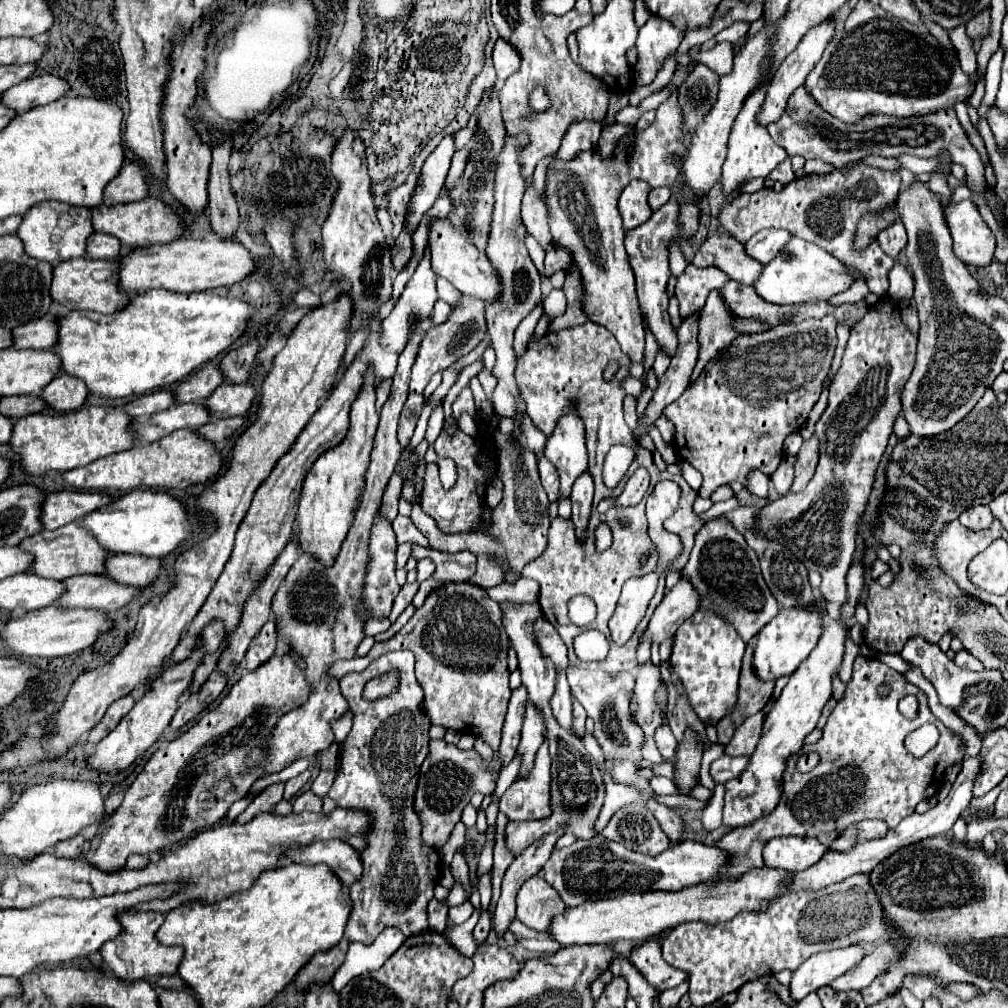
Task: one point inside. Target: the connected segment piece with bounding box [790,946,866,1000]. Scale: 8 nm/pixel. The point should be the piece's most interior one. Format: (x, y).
(820, 969)

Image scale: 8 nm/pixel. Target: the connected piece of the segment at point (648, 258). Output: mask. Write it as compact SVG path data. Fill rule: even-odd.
M670 200L664 204L660 210L656 210L648 222L640 224L636 230L628 230L628 236L624 240L626 254L630 260L630 266L636 274L636 292L640 300L640 308L648 318L648 326L654 332L660 348L664 348L670 356L674 354L678 340L676 332L672 330L670 318L668 318L668 294L666 294L666 284L670 278L670 268L668 268L668 240L676 238L676 232L680 232L680 204L676 200Z

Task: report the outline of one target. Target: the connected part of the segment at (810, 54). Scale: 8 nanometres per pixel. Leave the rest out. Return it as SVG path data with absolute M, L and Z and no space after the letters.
M824 20L824 22L816 24L816 28L810 28L808 34L804 34L804 40L800 40L800 44L796 46L796 50L786 56L784 64L780 64L780 68L776 70L776 76L772 78L772 84L768 86L768 94L766 94L766 100L764 100L764 108L762 108L762 112L758 114L758 122L760 122L760 124L768 126L770 122L776 122L776 120L782 116L790 94L792 94L800 84L804 84L808 72L814 68L814 64L816 64L816 62L820 60L820 56L824 54L824 48L826 48L828 40L832 38L834 30L836 30L836 22L834 22L834 20Z

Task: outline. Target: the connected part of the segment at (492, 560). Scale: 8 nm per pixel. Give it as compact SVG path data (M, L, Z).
M496 432L494 440L496 444L502 444L498 454L498 478L504 484L504 498L492 510L490 524L486 524L484 530L472 530L466 534L442 534L436 522L428 514L424 514L416 502L412 502L412 514L410 514L414 526L428 538L430 548L446 550L446 552L468 550L478 558L478 570L470 578L470 582L482 588L492 588L496 584L502 584L506 578L504 566L508 566L510 572L518 574L524 568L524 564L538 558L546 548L548 528L550 528L550 518L548 518L550 502L540 484L536 454L530 448L526 448L522 442L514 440L510 434Z

